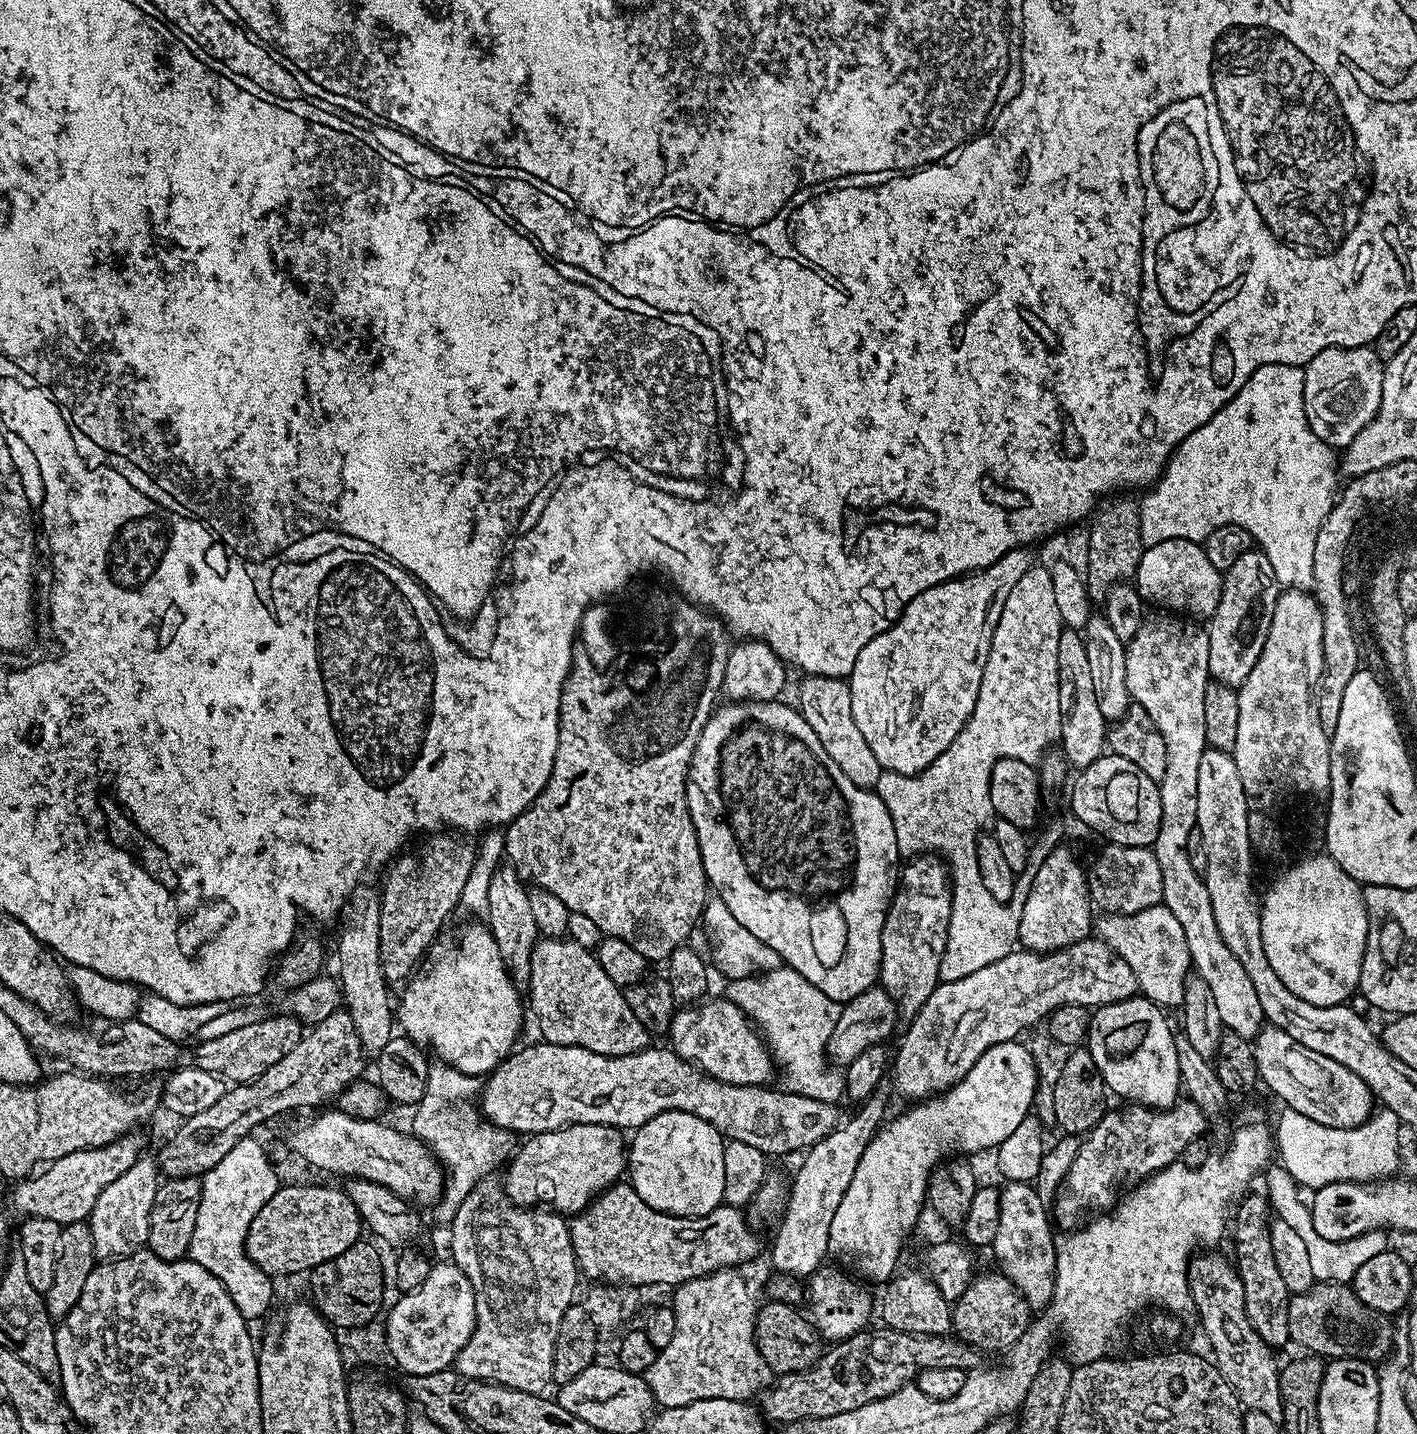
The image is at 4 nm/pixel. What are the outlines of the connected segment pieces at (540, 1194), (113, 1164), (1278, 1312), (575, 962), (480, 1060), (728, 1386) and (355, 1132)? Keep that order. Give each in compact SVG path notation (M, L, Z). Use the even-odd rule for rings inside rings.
M567 1124L564 1128L558 1130L550 1130L549 1132L538 1132L527 1137L528 1140L524 1145L515 1149L514 1155L507 1161L506 1169L508 1173L502 1176L502 1183L504 1186L504 1192L509 1198L516 1204L523 1204L525 1206L550 1206L551 1211L557 1214L575 1214L581 1211L582 1204L579 1204L576 1200L584 1200L583 1202L591 1201L593 1198L605 1192L607 1188L612 1187L621 1179L620 1175L625 1175L626 1172L626 1140L622 1137L621 1129L611 1128L608 1124Z
M136 1134L122 1135L101 1148L83 1148L74 1154L66 1154L51 1161L43 1170L21 1179L12 1192L12 1204L24 1212L25 1217L50 1218L50 1222L58 1222L61 1226L87 1221L94 1210L94 1202L98 1202L98 1194L102 1194L114 1178L122 1178L141 1156Z
M1264 1194L1252 1195L1245 1195L1234 1208L1236 1225L1233 1228L1231 1225L1230 1228L1230 1236L1236 1239L1234 1267L1240 1273L1242 1290L1246 1300L1246 1318L1250 1318L1250 1326L1254 1326L1254 1330L1258 1330L1258 1338L1262 1338L1262 1342L1266 1342L1269 1348L1280 1350L1283 1344L1289 1343L1288 1302L1290 1293L1286 1282L1282 1282L1282 1274L1278 1274L1278 1266L1274 1262L1274 1250L1270 1247L1269 1200Z
M540 938L532 945L526 1000L530 1005L531 1015L532 1012L536 1015L536 1024L544 1035L541 1037L547 1043L582 1046L586 1050L594 1050L594 1054L603 1056L625 1056L649 1047L650 1033L642 1026L642 1022L638 1022L638 1018L634 1018L634 1010L630 1010L621 985L612 981L610 974L606 974L606 970L602 970L602 966L596 961L595 955L574 939Z
M479 922L469 923L464 929L459 929L454 943L442 958L431 961L421 976L413 975L407 981L409 984L400 996L400 1008L398 1004L394 1016L399 1027L400 1024L404 1027L401 1028L403 1035L416 1045L429 1044L436 1051L434 1056L437 1061L444 1061L466 1075L482 1078L491 1074L507 1056L512 1055L518 1044L516 1039L520 1036L520 1019L524 1012L526 1016L526 1008L488 926Z
M720 1268L708 1276L699 1276L687 1280L685 1284L675 1285L673 1292L676 1293L670 1301L676 1314L674 1338L670 1338L670 1343L665 1348L657 1351L654 1366L650 1366L646 1373L652 1399L661 1409L686 1406L695 1400L710 1398L748 1402L759 1397L764 1389L773 1383L772 1368L762 1358L756 1339L752 1336L758 1300L752 1297L747 1282L738 1273L736 1268Z
M326 1110L317 1111L315 1113L315 1115L317 1116L314 1117L313 1120L308 1120L304 1125L301 1126L301 1128L294 1129L292 1132L292 1137L290 1137L288 1140L289 1146L292 1147L293 1150L296 1151L297 1154L300 1155L306 1163L313 1164L314 1167L321 1168L321 1170L324 1172L333 1172L334 1175L340 1176L339 1178L359 1178L362 1180L369 1180L370 1182L374 1182L375 1184L381 1184L382 1186L386 1186L394 1194L403 1196L405 1200L409 1202L415 1201L417 1205L428 1203L430 1203L429 1205L431 1205L433 1202L440 1200L441 1195L444 1191L444 1187L446 1185L446 1172L442 1167L440 1161L438 1161L436 1156L433 1155L432 1149L425 1145L423 1141L417 1140L415 1136L409 1134L407 1131L404 1131L404 1133L399 1132L399 1130L396 1128L387 1128L386 1125L380 1124L381 1121L379 1119L358 1120L355 1116L351 1116L350 1114L346 1114L345 1112L339 1110L333 1110L333 1112L322 1111Z

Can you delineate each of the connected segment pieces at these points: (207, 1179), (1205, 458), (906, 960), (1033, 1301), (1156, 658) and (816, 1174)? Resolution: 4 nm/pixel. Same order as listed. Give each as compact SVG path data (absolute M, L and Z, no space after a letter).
M256 1138L239 1140L218 1166L204 1173L198 1222L194 1222L194 1238L188 1247L188 1256L222 1282L234 1306L238 1306L249 1322L255 1322L271 1306L274 1280L246 1254L244 1243L250 1222L254 1222L254 1214L270 1202L278 1187L276 1172L263 1146L252 1139Z
M1267 364L1258 370L1254 370L1254 374L1250 374L1246 386L1242 386L1242 390L1238 390L1238 394L1234 394L1234 398L1230 398L1230 402L1226 402L1222 406L1222 410L1218 410L1214 414L1214 418L1210 418L1210 422L1198 426L1198 430L1191 432L1172 452L1172 457L1165 464L1164 472L1160 475L1160 479L1156 481L1154 487L1147 493L1149 496L1145 500L1141 499L1139 501L1142 542L1145 546L1166 542L1170 538L1202 542L1214 530L1218 530L1218 526L1242 526L1252 535L1259 551L1264 552L1266 558L1270 558L1270 566L1274 566L1274 578L1280 585L1288 590L1307 589L1312 584L1314 542L1317 541L1319 527L1322 526L1323 520L1331 510L1334 497L1338 492L1336 476L1338 477L1337 453L1329 444L1322 442L1318 438L1318 434L1314 434L1308 425L1306 410L1304 409L1303 367L1299 364Z
M921 854L907 863L899 869L896 892L884 916L882 938L878 942L878 984L896 1001L899 1019L904 1022L916 1017L926 998L930 998L937 984L941 983L940 967L946 950L952 905L949 873L935 855Z
M1008 1182L1004 1186L999 1189L1000 1221L990 1252L1000 1259L999 1271L1014 1282L1025 1305L1029 1309L1043 1310L1052 1303L1056 1282L1057 1237L1052 1236L1054 1224L1050 1219L1050 1208L1044 1205L1043 1198L1032 1189L1031 1183Z
M1156 614L1160 616L1149 615L1144 618L1138 628L1138 632L1134 635L1125 649L1126 654L1126 686L1128 687L1128 695L1135 703L1142 706L1142 710L1146 710L1151 727L1162 734L1162 738L1166 742L1166 774L1162 774L1159 780L1159 788L1161 794L1162 816L1161 825L1158 828L1158 836L1154 845L1156 861L1160 867L1160 873L1164 881L1162 882L1163 905L1168 907L1171 914L1178 918L1179 925L1182 926L1183 933L1186 934L1186 943L1189 947L1191 967L1194 969L1195 975L1202 978L1202 982L1206 982L1206 986L1210 986L1210 998L1214 998L1219 1016L1222 1017L1222 1022L1225 1028L1234 1030L1234 1034L1242 1034L1242 1038L1255 1041L1257 1034L1261 1028L1265 1027L1266 1021L1262 1014L1262 1002L1258 1002L1258 993L1254 991L1254 985L1250 983L1250 978L1246 974L1246 970L1242 967L1242 962L1238 962L1238 958L1234 958L1234 954L1230 954L1230 946L1226 946L1226 942L1222 942L1222 934L1218 934L1218 922L1214 922L1214 910L1210 906L1210 894L1204 885L1204 877L1201 873L1194 870L1194 866L1190 866L1190 854L1188 853L1188 843L1190 842L1190 834L1196 831L1196 815L1198 814L1198 762L1202 762L1202 754L1208 743L1206 738L1206 686L1210 682L1208 674L1208 663L1210 662L1210 638L1208 637L1207 627L1203 623L1197 622L1191 618L1181 618L1176 614Z
M873 1092L859 1105L860 1113L857 1116L852 1116L849 1120L847 1117L830 1135L824 1137L822 1143L815 1144L803 1153L804 1161L792 1184L790 1180L788 1202L778 1220L780 1229L772 1240L772 1264L777 1273L808 1278L825 1263L830 1242L830 1222L842 1202L842 1194L846 1194L866 1146L870 1146L889 1115L889 1093L885 1092Z

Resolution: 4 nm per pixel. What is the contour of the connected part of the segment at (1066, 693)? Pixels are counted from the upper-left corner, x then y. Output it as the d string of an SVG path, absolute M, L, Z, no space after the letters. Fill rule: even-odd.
M1064 628L1058 638L1058 706L1062 710L1058 741L1062 755L1073 769L1086 768L1105 754L1109 727L1098 707L1098 697L1094 695L1090 658L1086 658L1083 635L1075 628Z

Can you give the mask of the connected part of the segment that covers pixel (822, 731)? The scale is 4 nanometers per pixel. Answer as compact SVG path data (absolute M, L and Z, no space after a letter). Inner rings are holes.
M809 676L803 677L800 684L800 713L810 722L810 730L818 734L818 742L822 742L826 754L842 766L842 774L850 778L856 786L875 789L882 771L878 758L874 758L866 738L858 731L854 722L854 709L850 706L850 686L847 679L839 676Z

